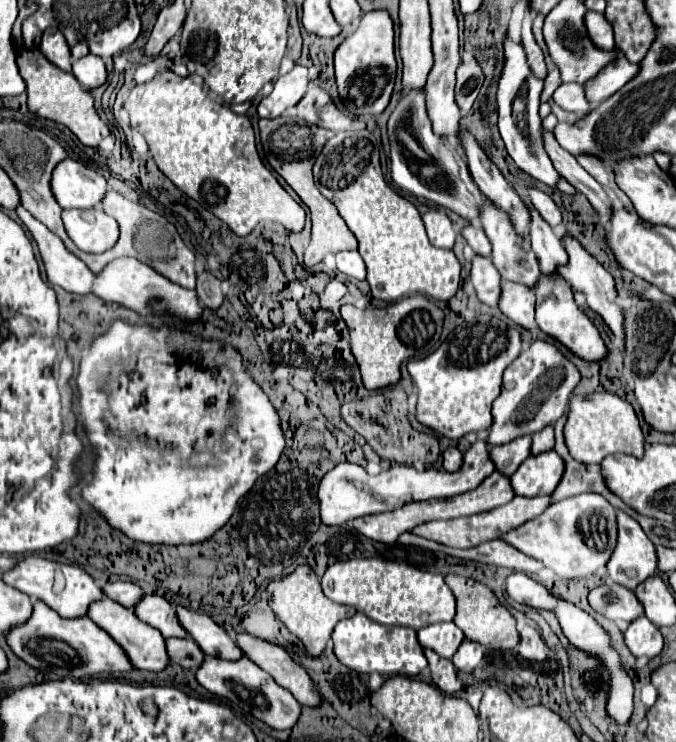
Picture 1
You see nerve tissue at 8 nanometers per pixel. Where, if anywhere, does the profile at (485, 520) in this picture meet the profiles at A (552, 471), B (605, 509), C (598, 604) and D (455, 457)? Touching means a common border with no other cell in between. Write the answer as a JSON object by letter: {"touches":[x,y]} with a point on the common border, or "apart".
{"A":{"touches":[533,496]},"B":{"touches":[525,522]},"C":"apart","D":"apart"}

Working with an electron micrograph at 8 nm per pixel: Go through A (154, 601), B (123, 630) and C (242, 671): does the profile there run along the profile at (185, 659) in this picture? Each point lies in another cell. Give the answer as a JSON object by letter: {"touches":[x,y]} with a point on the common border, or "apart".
{"A":{"touches":[176,637]},"B":{"touches":[166,649]},"C":{"touches":[200,664]}}

